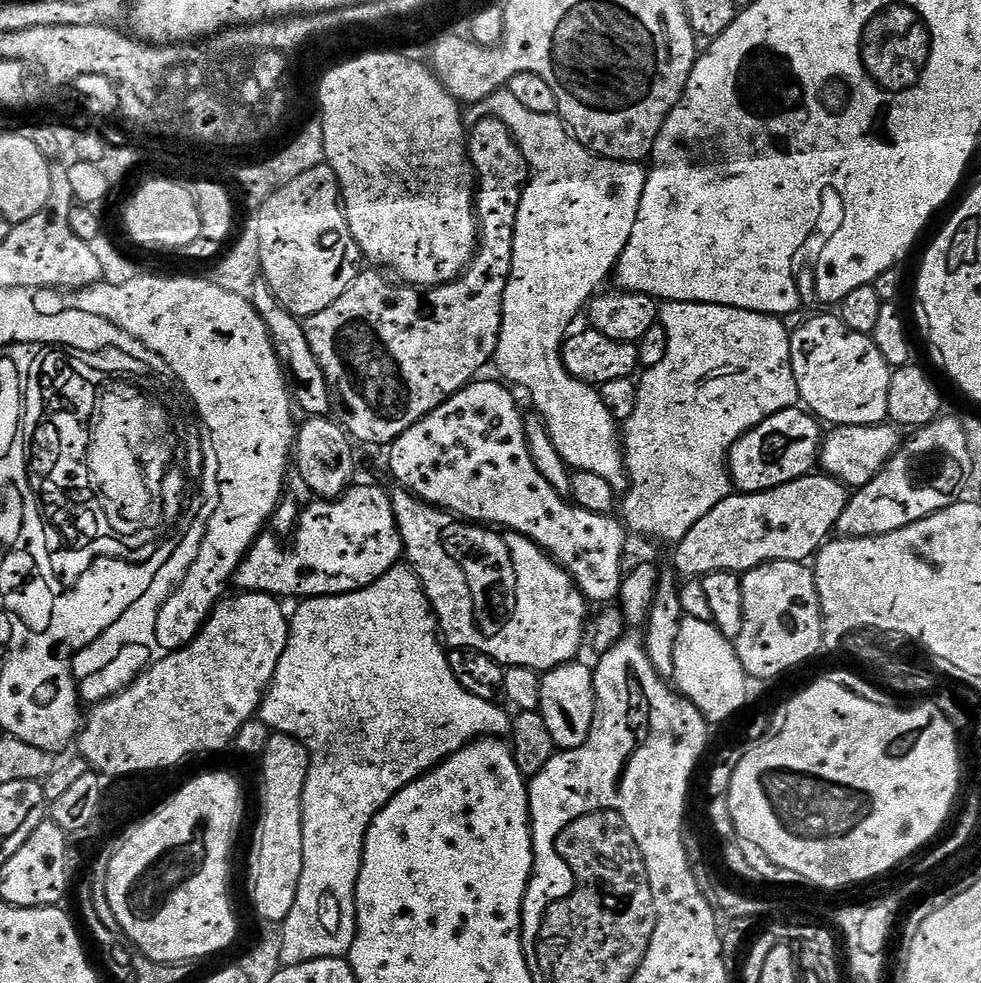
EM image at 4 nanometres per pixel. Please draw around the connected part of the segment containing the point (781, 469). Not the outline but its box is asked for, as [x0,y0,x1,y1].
[728,407,822,493]

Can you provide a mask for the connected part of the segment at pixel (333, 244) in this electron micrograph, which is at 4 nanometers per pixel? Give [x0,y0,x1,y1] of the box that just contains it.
[255,162,362,318]

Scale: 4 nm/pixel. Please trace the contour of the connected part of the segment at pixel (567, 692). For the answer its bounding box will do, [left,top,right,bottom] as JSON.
[540,662,597,750]

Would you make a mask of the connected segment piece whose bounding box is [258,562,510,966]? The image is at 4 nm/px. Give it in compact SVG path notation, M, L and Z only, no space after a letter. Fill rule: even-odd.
M407 563L396 564L378 582L366 586L357 592L347 592L341 596L313 596L305 599L304 604L290 616L288 629L288 645L278 662L278 670L260 706L259 719L264 719L276 734L292 736L308 747L308 777L302 798L302 878L298 882L298 894L294 898L294 906L290 906L290 914L282 922L281 965L305 964L311 960L331 960L347 957L348 951L356 937L356 883L364 857L364 843L370 822L377 814L410 782L425 776L440 763L462 750L473 740L481 738L504 738L510 732L510 716L503 712L499 703L483 700L470 694L454 678L454 670L450 670L448 652L438 635L436 616L432 612L430 602L424 593L422 582L416 571Z

